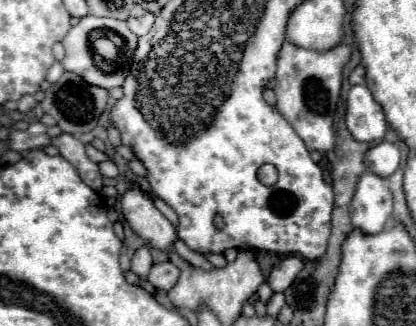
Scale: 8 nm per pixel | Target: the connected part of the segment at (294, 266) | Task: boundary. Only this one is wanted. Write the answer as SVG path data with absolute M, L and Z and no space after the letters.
M290 255L286 259L282 259L272 271L270 271L270 277L268 277L268 285L272 287L272 291L276 293L284 293L296 279L296 275L302 271L304 263L300 257L296 255Z

